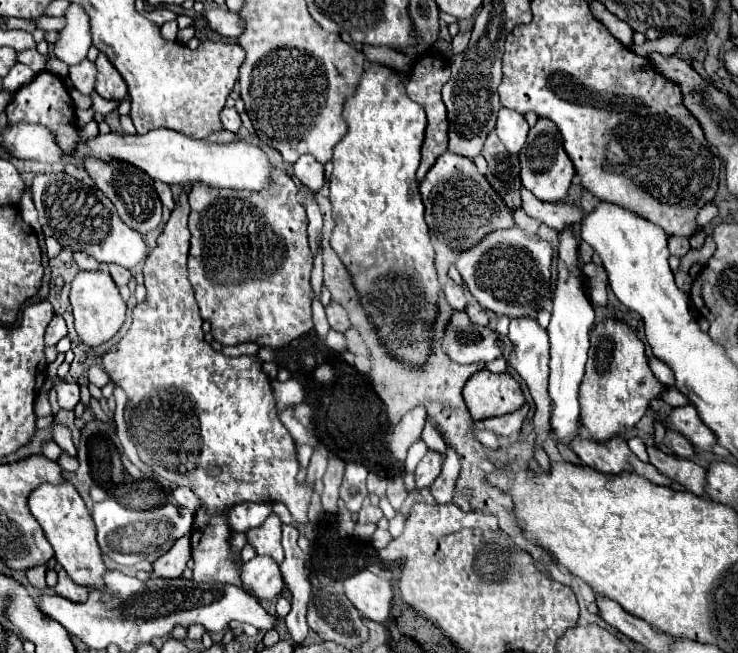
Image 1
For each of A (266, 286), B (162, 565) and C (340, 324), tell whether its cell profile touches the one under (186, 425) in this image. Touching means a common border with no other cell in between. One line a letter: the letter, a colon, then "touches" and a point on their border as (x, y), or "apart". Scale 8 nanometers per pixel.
A: touches (187, 259)
B: touches (190, 548)
C: apart

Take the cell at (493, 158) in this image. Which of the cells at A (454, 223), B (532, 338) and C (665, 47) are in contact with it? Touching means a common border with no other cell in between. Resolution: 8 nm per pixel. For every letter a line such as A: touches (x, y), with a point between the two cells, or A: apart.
A: touches (497, 194)
B: apart
C: apart

